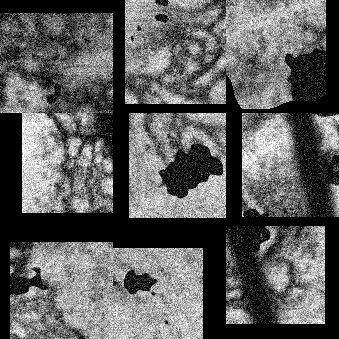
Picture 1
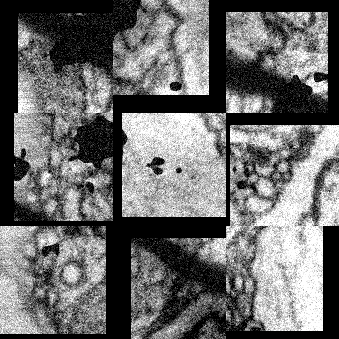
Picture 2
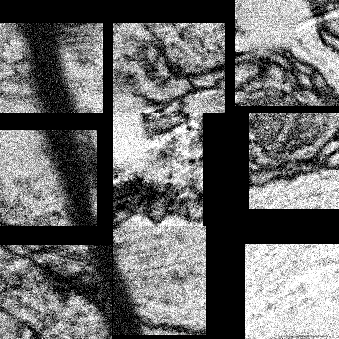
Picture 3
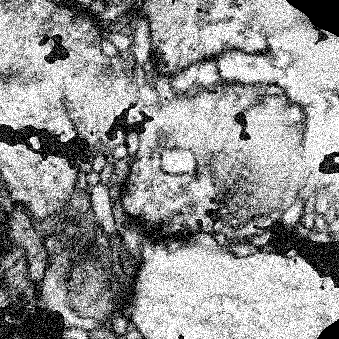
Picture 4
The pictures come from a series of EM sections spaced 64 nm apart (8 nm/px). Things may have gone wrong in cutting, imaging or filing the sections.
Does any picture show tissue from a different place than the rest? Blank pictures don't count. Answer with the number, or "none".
none

